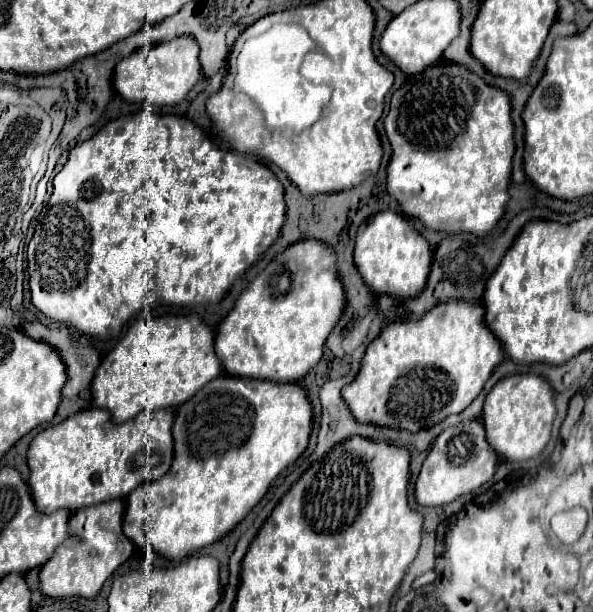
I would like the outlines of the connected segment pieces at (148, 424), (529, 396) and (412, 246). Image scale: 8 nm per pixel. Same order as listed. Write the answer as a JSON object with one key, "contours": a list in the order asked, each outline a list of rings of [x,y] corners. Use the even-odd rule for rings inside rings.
{"contours":[[[[100,407],[84,409],[56,427],[42,431],[30,445],[30,491],[40,513],[52,515],[58,509],[82,509],[108,499],[126,499],[140,483],[156,481],[172,465],[172,423],[174,411],[142,411],[138,417],[114,423]]],[[[510,375],[500,379],[486,397],[482,411],[482,425],[488,443],[498,455],[510,461],[526,461],[538,457],[550,441],[552,423],[556,417],[552,385],[540,375]]],[[[380,211],[358,229],[354,261],[362,279],[374,293],[406,299],[416,297],[424,289],[432,265],[432,251],[408,217],[394,211]]]]}

